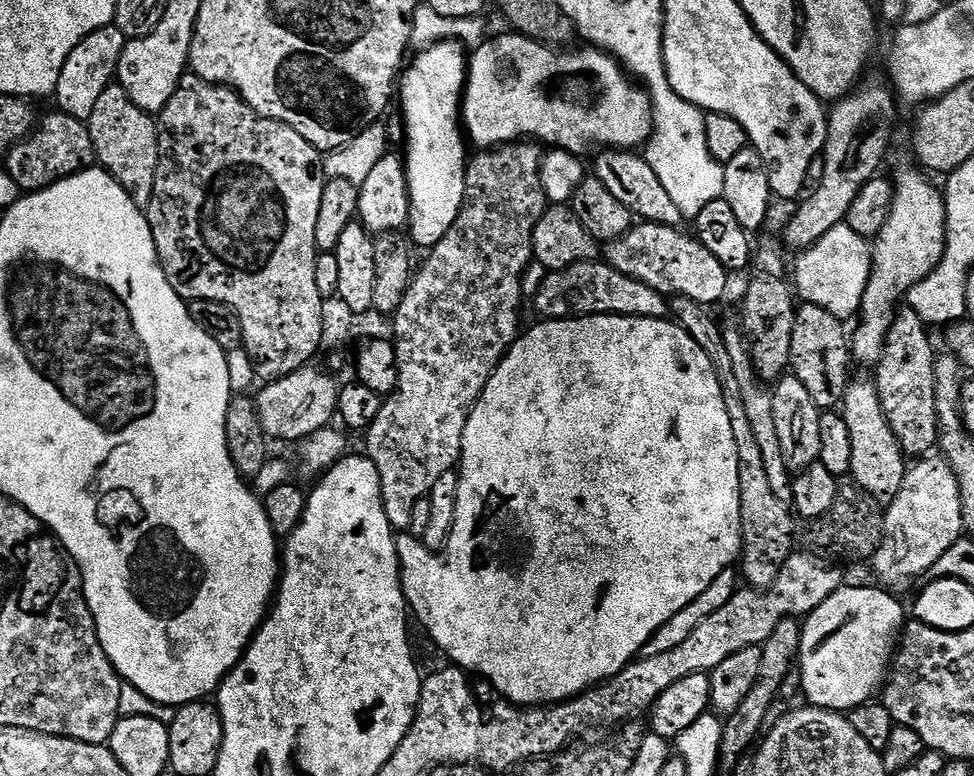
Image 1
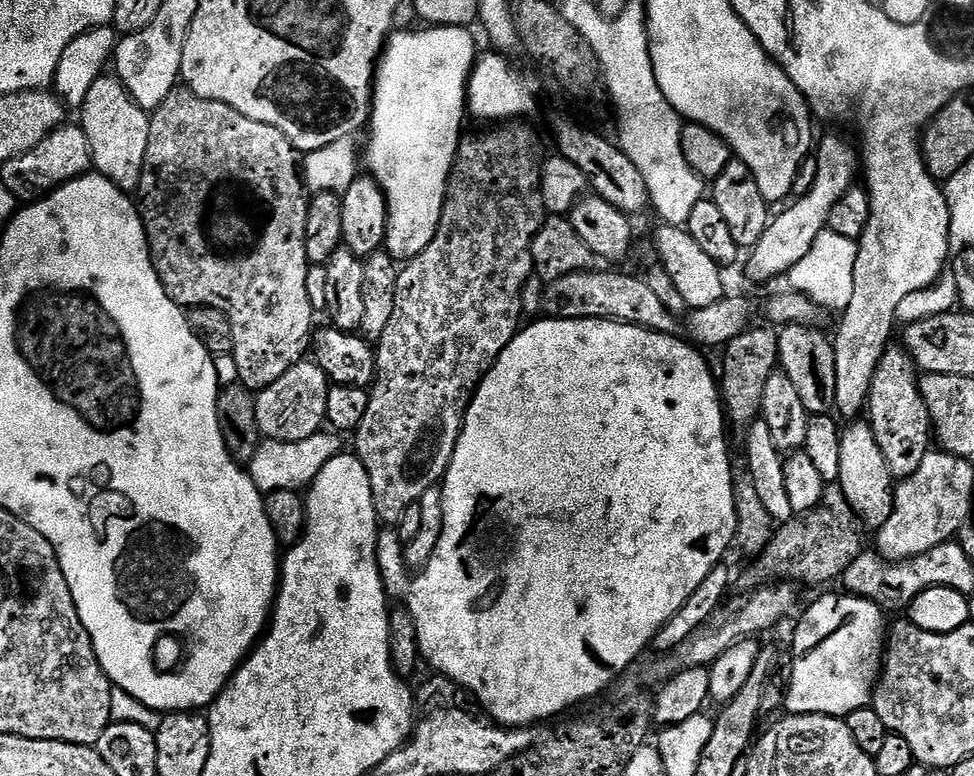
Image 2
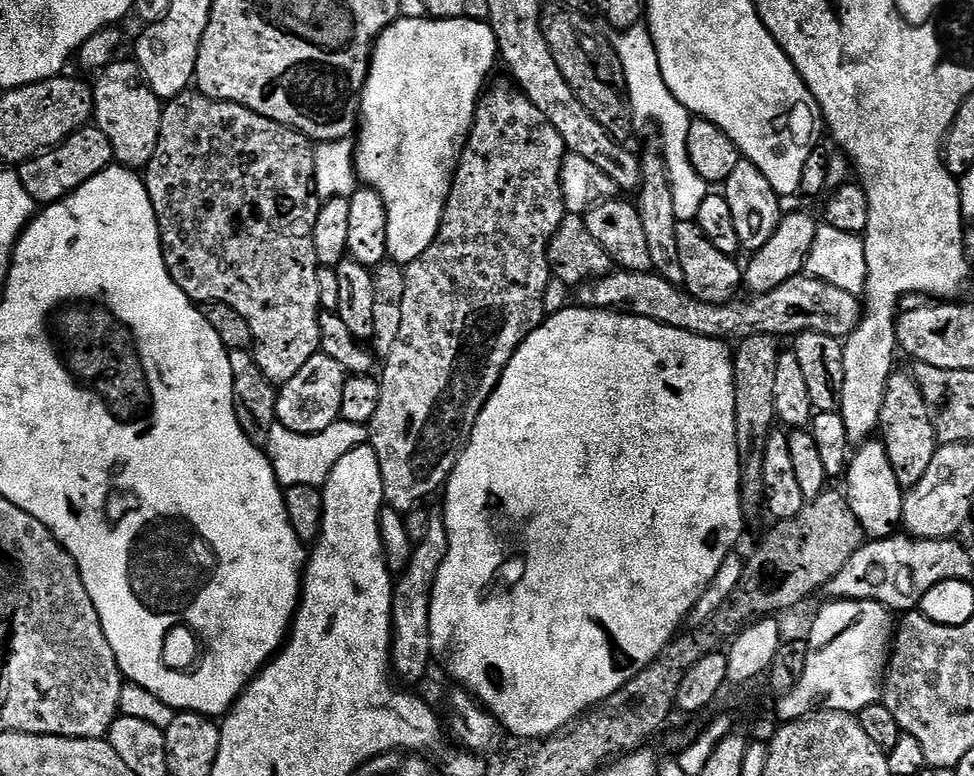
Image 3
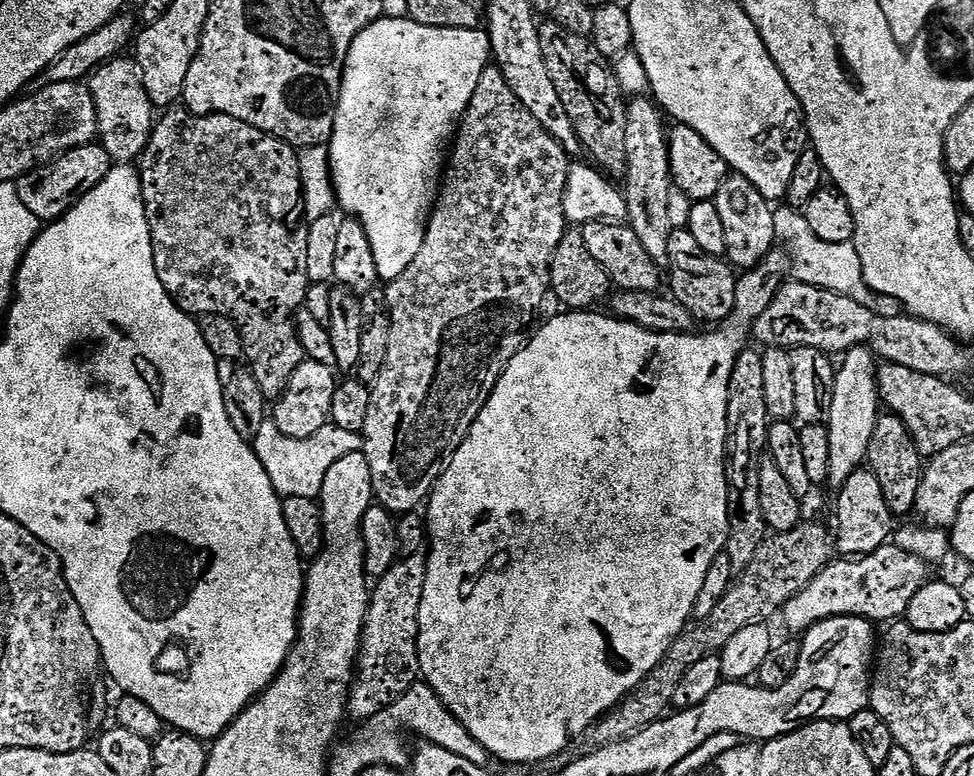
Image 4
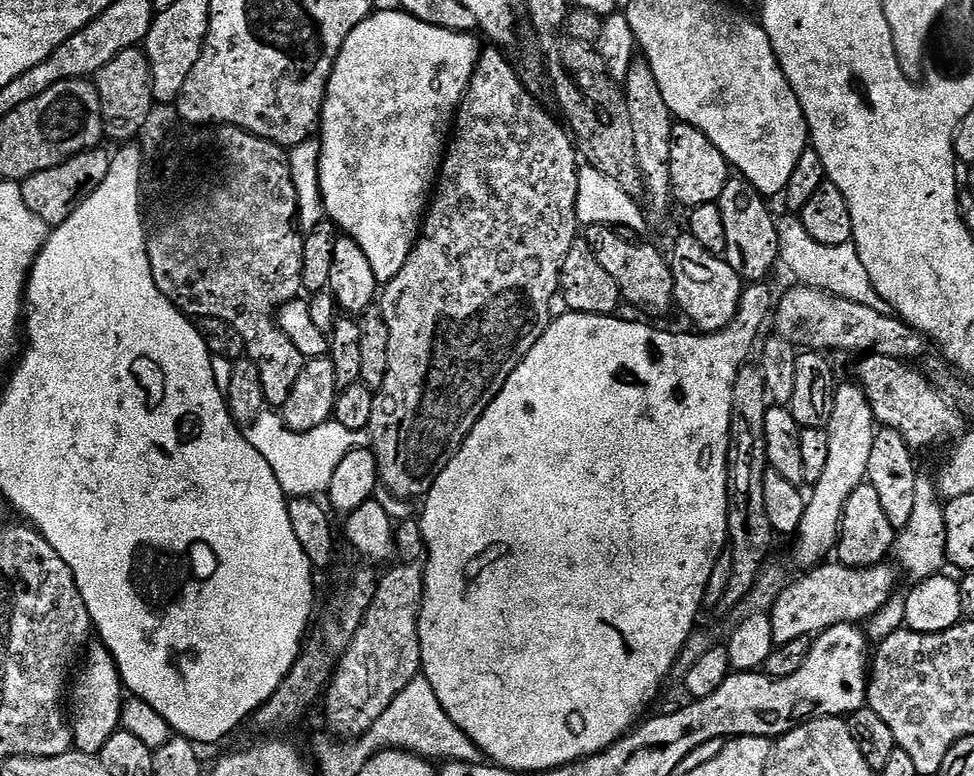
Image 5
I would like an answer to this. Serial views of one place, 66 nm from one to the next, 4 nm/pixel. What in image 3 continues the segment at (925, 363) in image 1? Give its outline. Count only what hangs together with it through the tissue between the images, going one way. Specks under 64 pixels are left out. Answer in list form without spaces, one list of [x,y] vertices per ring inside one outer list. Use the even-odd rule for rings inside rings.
[[[896,370],[893,371],[888,379],[885,401],[882,402],[878,436],[884,445],[886,454],[890,458],[890,466],[894,470],[901,488],[905,490],[913,488],[922,478],[922,474],[926,474],[926,470],[929,468],[930,462],[936,453],[938,441],[936,438],[936,427],[932,424],[932,413],[928,411],[928,403],[924,400],[922,393],[920,393],[919,384],[916,383],[909,373],[907,376],[906,373]]]

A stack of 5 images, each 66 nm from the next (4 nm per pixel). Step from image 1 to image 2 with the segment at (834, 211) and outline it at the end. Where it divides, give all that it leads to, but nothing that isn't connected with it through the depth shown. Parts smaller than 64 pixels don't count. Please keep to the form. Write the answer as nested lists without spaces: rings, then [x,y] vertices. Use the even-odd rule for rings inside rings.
[[[828,136],[821,144],[819,141],[818,151],[815,156],[818,160],[818,176],[813,186],[810,187],[808,192],[797,195],[787,205],[789,208],[785,212],[780,212],[777,216],[775,213],[771,217],[768,229],[762,234],[762,238],[758,243],[749,251],[752,252],[748,256],[748,265],[746,266],[749,273],[760,272],[760,268],[781,268],[785,274],[791,273],[792,268],[798,266],[798,262],[802,262],[802,258],[806,258],[806,254],[810,254],[810,246],[814,246],[818,234],[822,234],[828,228],[828,219],[834,210],[834,206],[838,206],[840,199],[857,183],[856,168],[858,172],[862,164],[861,157],[858,155],[857,145],[855,148],[850,141],[843,140],[840,136]]]

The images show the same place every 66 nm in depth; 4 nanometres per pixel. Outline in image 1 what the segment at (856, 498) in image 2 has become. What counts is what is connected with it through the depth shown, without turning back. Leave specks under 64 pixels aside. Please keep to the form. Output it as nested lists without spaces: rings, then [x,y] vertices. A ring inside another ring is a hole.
[[[853,379],[849,383],[847,390],[844,391],[842,415],[846,426],[850,426],[850,442],[852,443],[851,479],[856,479],[876,499],[876,502],[892,501],[904,481],[906,457],[901,452],[900,443],[894,438],[894,434],[886,422],[886,414],[880,405],[876,385],[871,379]]]

